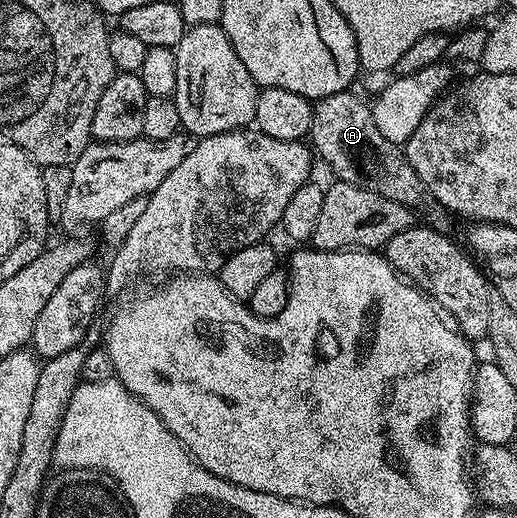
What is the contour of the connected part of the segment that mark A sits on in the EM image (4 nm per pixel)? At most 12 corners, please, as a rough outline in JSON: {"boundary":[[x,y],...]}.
{"boundary":[[314,103],[308,143],[339,180],[411,209],[430,193],[371,104]]}

